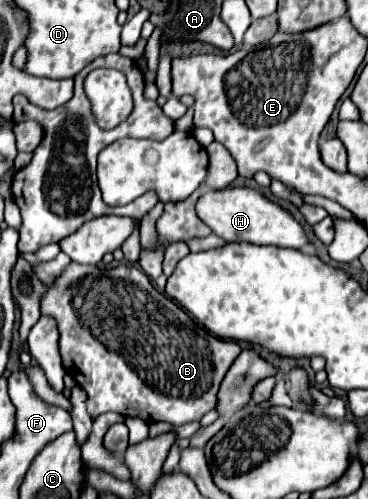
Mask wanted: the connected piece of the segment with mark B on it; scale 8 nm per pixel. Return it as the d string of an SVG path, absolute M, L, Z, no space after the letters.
M72 262L56 284L48 286L40 312L54 316L58 322L62 364L78 386L86 390L90 418L112 410L142 418L144 422L168 422L172 426L200 420L216 406L224 374L242 350L238 342L226 342L208 334L190 314L160 294L140 268L124 264L106 270Z

